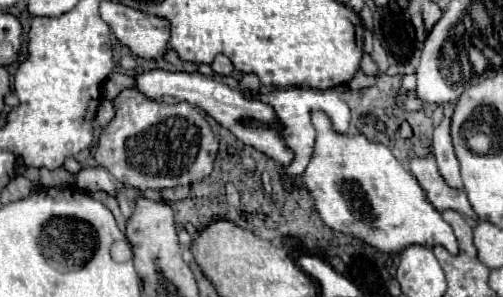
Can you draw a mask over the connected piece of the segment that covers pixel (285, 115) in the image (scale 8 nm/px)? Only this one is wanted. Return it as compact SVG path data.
M290 87L290 89L274 89L270 93L260 93L256 95L256 99L264 101L264 103L270 103L274 109L276 109L276 115L280 117L280 123L284 125L284 139L288 143L288 147L296 153L296 159L292 161L292 165L284 167L282 169L282 175L288 177L288 185L296 183L300 179L300 173L304 173L308 161L310 161L310 155L312 155L312 149L314 149L314 139L316 139L316 131L312 129L312 121L310 121L310 113L316 111L316 109L322 109L328 113L328 117L332 119L332 125L336 131L340 133L346 133L348 131L348 125L350 125L350 109L348 105L340 99L340 93L336 89L326 89L326 91L318 91L318 89L304 89L304 87Z

